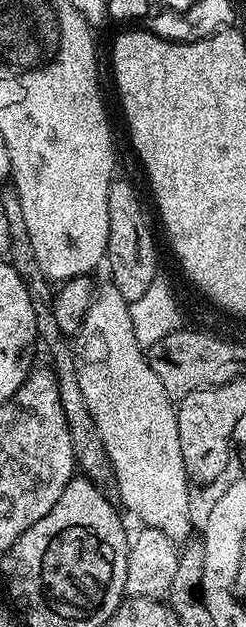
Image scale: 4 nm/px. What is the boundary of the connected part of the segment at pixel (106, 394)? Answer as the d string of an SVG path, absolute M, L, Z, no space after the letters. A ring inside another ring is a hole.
M104 282L103 285L94 289L91 303L87 306L85 314L85 322L81 326L77 337L77 343L74 345L77 380L80 382L82 397L85 400L85 406L88 407L89 414L92 416L93 422L96 424L97 434L100 435L101 442L104 443L105 452L108 455L109 462L112 464L113 487L119 491L118 503L124 509L128 508L133 515L140 521L140 525L156 528L161 530L161 534L167 534L169 538L176 542L183 542L192 535L191 532L191 491L192 485L187 478L185 470L185 462L181 454L181 438L177 434L177 418L175 417L176 405L170 396L167 395L165 386L161 386L161 378L157 378L157 374L153 374L153 370L147 364L147 353L144 345L137 342L137 338L133 334L133 318L131 317L131 305L125 299L121 298L121 290L117 290L117 286L110 282Z

